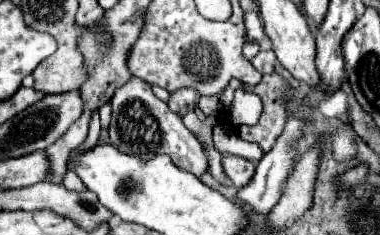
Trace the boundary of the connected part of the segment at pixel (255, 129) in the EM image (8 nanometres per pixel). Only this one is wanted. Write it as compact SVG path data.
M265 74L259 84L255 86L245 84L243 90L253 92L261 98L263 112L255 126L239 126L237 136L247 142L259 144L263 154L267 154L267 150L271 150L271 144L275 144L275 140L279 138L279 132L283 132L283 124L287 120L283 104L289 92L287 82L279 74Z

